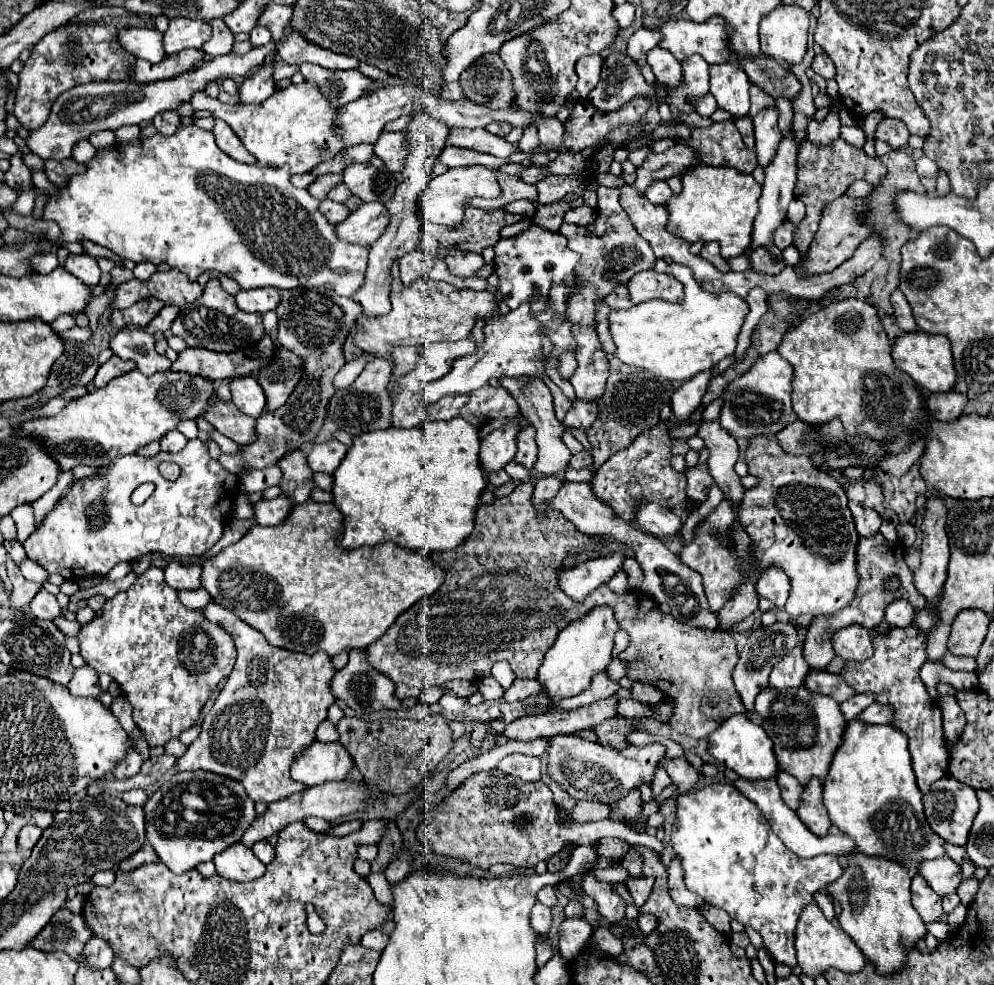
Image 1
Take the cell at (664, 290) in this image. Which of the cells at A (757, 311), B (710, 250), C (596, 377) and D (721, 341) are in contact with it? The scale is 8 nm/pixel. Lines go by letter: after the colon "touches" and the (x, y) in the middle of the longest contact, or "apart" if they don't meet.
A: apart
B: apart
C: touches (636, 273)
D: touches (659, 299)

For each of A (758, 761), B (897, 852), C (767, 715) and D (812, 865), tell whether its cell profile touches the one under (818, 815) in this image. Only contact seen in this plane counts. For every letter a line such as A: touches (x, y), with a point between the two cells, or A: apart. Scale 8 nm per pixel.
A: apart
B: touches (824, 803)
C: touches (813, 777)
D: apart

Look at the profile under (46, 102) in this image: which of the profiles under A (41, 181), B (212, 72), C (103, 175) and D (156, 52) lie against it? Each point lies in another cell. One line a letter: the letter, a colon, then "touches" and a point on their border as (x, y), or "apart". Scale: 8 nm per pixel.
A: apart
B: touches (71, 90)
C: apart
D: touches (121, 43)

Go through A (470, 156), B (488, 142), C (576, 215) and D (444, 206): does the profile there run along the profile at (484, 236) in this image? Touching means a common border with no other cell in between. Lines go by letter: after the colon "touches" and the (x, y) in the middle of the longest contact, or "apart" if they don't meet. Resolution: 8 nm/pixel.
A: apart
B: apart
C: apart
D: touches (464, 213)

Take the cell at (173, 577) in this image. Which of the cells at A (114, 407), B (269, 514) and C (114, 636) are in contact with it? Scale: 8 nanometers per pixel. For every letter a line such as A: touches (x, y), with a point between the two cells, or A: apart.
A: apart
B: apart
C: touches (167, 582)

